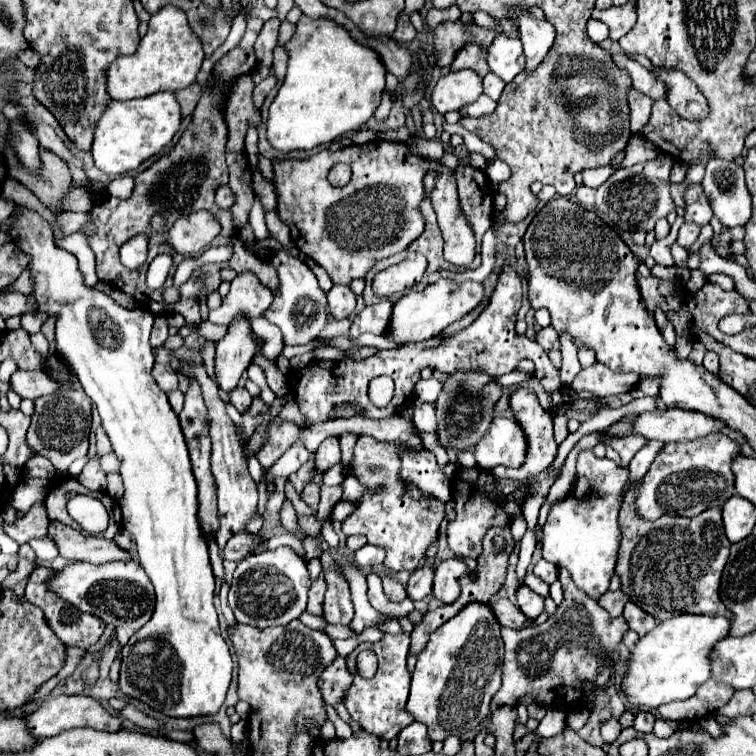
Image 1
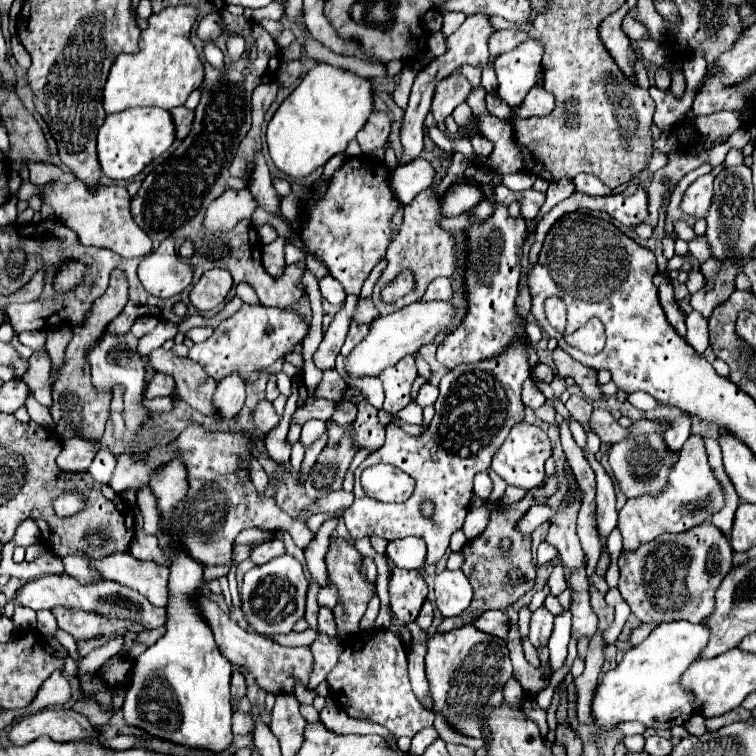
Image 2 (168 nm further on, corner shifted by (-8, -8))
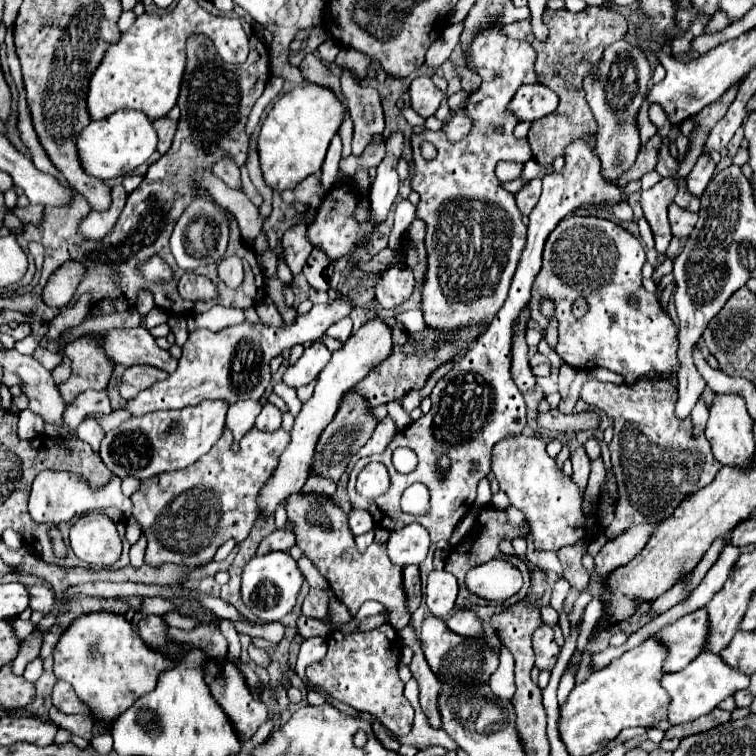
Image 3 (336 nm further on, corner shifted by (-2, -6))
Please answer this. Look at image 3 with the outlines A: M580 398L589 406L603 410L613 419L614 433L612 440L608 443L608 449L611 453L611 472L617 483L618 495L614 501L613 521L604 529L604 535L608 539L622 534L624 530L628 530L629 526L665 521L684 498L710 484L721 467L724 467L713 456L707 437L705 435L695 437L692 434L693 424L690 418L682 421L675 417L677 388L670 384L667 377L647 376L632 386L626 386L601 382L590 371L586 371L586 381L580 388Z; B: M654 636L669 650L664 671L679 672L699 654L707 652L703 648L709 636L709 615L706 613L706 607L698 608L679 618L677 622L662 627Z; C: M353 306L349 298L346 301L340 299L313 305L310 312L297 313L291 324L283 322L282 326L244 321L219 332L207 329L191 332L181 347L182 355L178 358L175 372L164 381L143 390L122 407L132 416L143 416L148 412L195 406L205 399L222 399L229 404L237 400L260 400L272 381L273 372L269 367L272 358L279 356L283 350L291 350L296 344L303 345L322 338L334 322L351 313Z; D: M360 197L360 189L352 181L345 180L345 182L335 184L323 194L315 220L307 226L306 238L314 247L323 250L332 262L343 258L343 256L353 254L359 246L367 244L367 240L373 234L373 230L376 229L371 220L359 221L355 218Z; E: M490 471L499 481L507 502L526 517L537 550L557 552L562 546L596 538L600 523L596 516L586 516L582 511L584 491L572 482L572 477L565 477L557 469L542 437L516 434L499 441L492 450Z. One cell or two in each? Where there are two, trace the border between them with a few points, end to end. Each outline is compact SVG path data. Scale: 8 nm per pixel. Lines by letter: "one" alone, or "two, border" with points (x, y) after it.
A: one
B: one
C: one
D: one
E: one

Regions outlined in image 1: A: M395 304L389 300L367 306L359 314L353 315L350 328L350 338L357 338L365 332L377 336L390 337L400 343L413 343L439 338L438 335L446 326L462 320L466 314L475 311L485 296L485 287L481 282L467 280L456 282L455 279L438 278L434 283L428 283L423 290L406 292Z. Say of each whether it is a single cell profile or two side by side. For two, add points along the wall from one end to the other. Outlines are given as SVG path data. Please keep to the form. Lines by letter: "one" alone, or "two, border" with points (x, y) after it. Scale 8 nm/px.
A: two, border (394, 304), (390, 316), (390, 336)

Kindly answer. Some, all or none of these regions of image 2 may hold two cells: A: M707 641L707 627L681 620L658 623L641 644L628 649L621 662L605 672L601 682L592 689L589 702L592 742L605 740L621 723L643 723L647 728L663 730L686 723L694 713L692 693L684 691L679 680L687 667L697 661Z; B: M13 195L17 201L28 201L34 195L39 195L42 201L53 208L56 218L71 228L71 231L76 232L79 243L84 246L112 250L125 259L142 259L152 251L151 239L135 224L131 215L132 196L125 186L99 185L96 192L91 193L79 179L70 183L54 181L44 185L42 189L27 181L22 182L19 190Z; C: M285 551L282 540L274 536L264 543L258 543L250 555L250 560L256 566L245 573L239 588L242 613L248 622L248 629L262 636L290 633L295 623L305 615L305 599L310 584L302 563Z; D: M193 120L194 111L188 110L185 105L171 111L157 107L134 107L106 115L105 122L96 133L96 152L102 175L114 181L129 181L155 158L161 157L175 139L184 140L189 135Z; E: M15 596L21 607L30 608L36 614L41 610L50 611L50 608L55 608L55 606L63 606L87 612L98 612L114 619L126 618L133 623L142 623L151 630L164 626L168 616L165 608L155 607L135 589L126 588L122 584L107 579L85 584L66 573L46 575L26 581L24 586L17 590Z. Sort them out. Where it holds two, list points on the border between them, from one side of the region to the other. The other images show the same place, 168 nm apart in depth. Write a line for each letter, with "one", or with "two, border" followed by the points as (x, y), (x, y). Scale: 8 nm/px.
A: one
B: one
C: two, border (285, 554), (282, 553), (264, 563), (256, 565)
D: two, border (170, 111), (171, 121), (174, 124), (174, 136), (176, 138)
E: one

